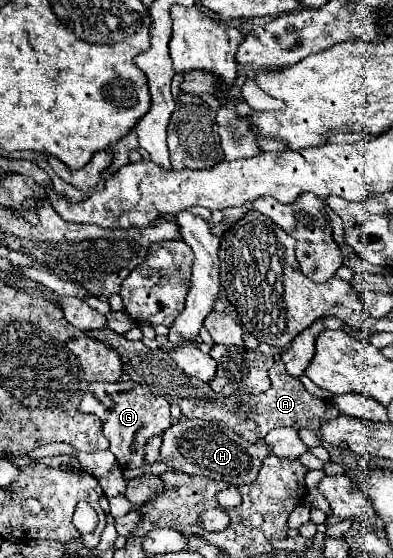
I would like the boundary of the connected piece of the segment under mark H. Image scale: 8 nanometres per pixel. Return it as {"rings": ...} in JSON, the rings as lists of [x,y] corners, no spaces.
{"rings":[[[180,420],[172,424],[162,438],[160,456],[168,468],[196,476],[208,476],[212,480],[224,480],[232,486],[242,486],[256,480],[262,460],[270,454],[298,458],[308,450],[294,428],[276,428],[268,436],[260,438],[258,444],[248,444],[248,440],[236,432],[224,430],[222,426],[208,420]]]}

